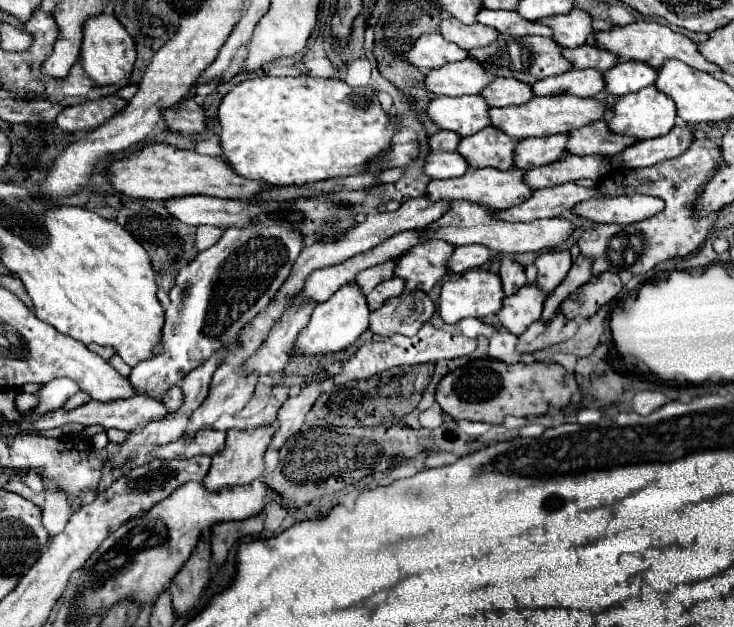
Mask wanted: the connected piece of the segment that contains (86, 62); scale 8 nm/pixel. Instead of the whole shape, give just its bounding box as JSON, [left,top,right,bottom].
[81,13,135,85]

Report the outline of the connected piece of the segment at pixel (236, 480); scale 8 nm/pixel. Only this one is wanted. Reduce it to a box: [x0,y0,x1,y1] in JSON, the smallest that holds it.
[203,425,275,489]

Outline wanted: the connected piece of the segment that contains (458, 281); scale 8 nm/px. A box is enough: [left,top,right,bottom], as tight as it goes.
[439,269,505,323]

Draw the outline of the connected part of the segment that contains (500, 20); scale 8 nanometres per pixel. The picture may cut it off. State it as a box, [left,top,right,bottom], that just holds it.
[477,9,551,37]

